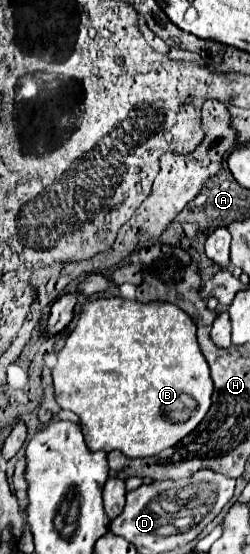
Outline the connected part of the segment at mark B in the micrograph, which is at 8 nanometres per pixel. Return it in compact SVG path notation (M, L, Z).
M122 297L96 299L82 307L76 327L58 351L52 377L56 403L60 409L78 415L88 449L106 453L118 449L130 459L158 455L194 431L208 413L214 391L208 363L196 341L192 317L172 303L142 303Z

